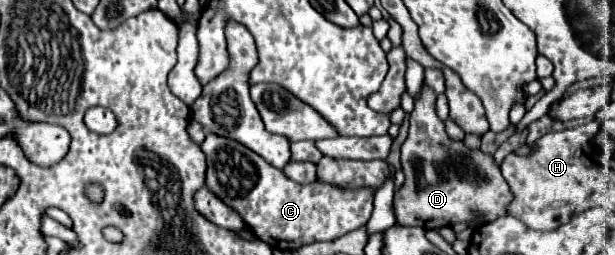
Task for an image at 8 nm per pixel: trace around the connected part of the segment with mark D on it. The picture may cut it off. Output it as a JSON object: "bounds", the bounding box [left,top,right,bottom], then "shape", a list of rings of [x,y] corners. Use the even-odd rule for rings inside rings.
{"bounds":[394,83,512,231],"shape":[[[424,83],[414,101],[408,139],[402,145],[402,169],[406,181],[394,193],[394,215],[398,225],[418,225],[430,231],[466,223],[470,229],[476,229],[486,221],[508,215],[512,191],[502,177],[494,155],[484,153],[482,149],[470,149],[464,141],[454,141],[446,133],[444,121],[436,113],[436,95],[432,95]]]}

